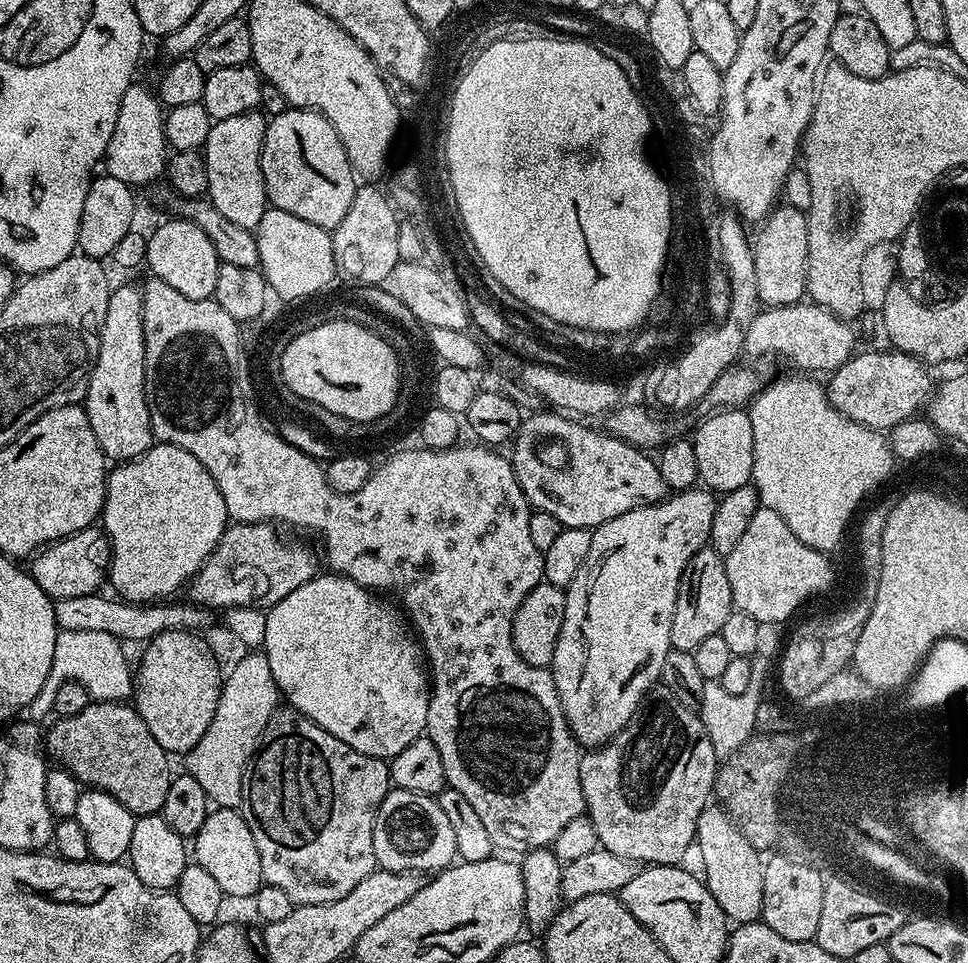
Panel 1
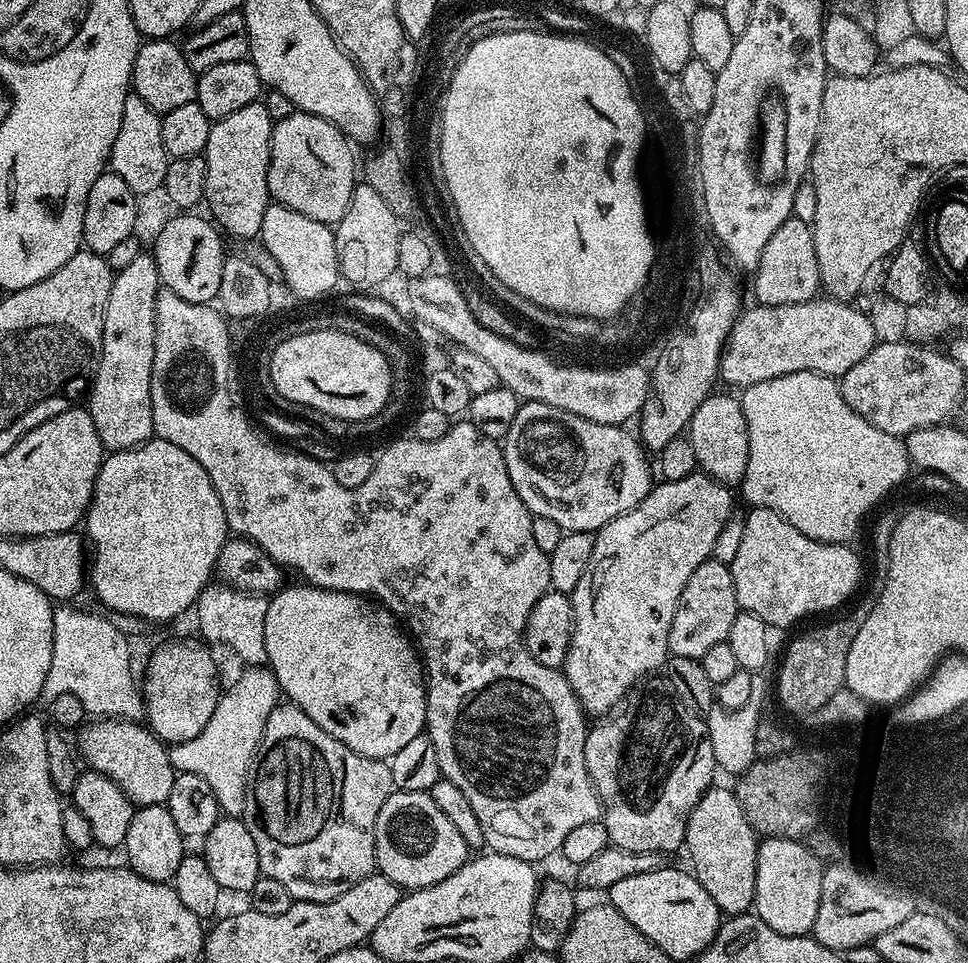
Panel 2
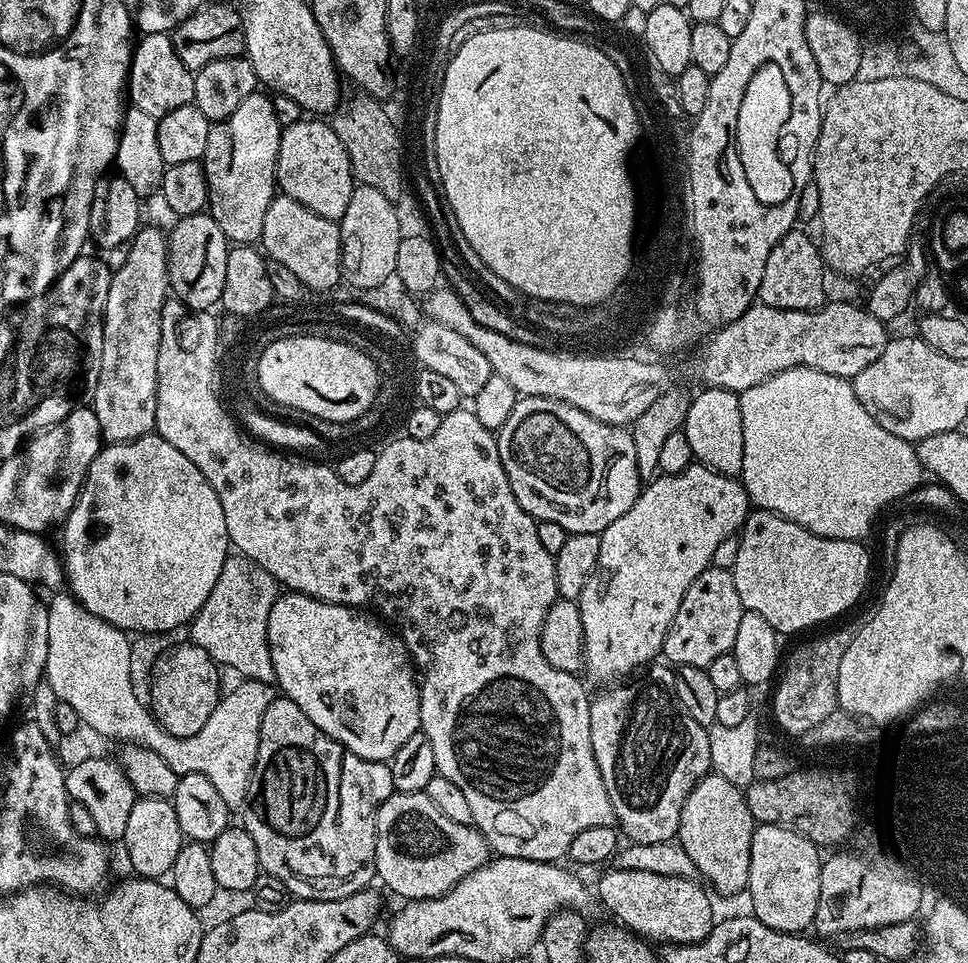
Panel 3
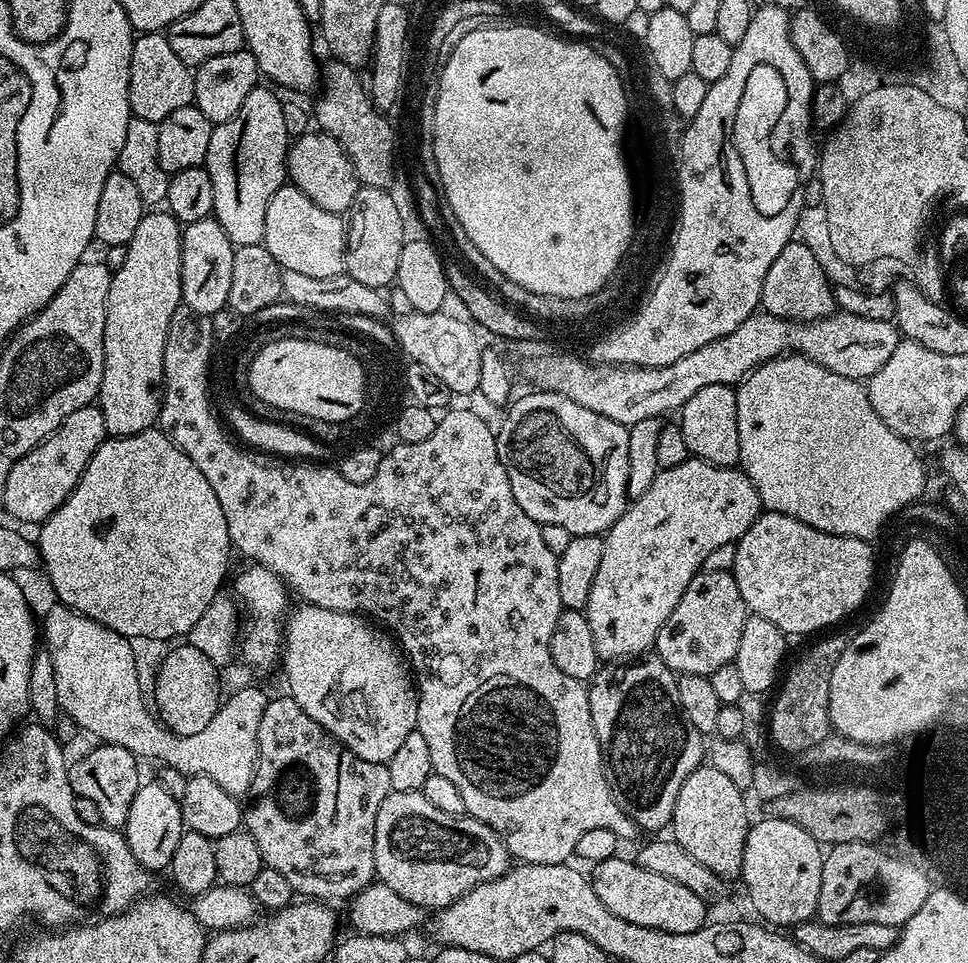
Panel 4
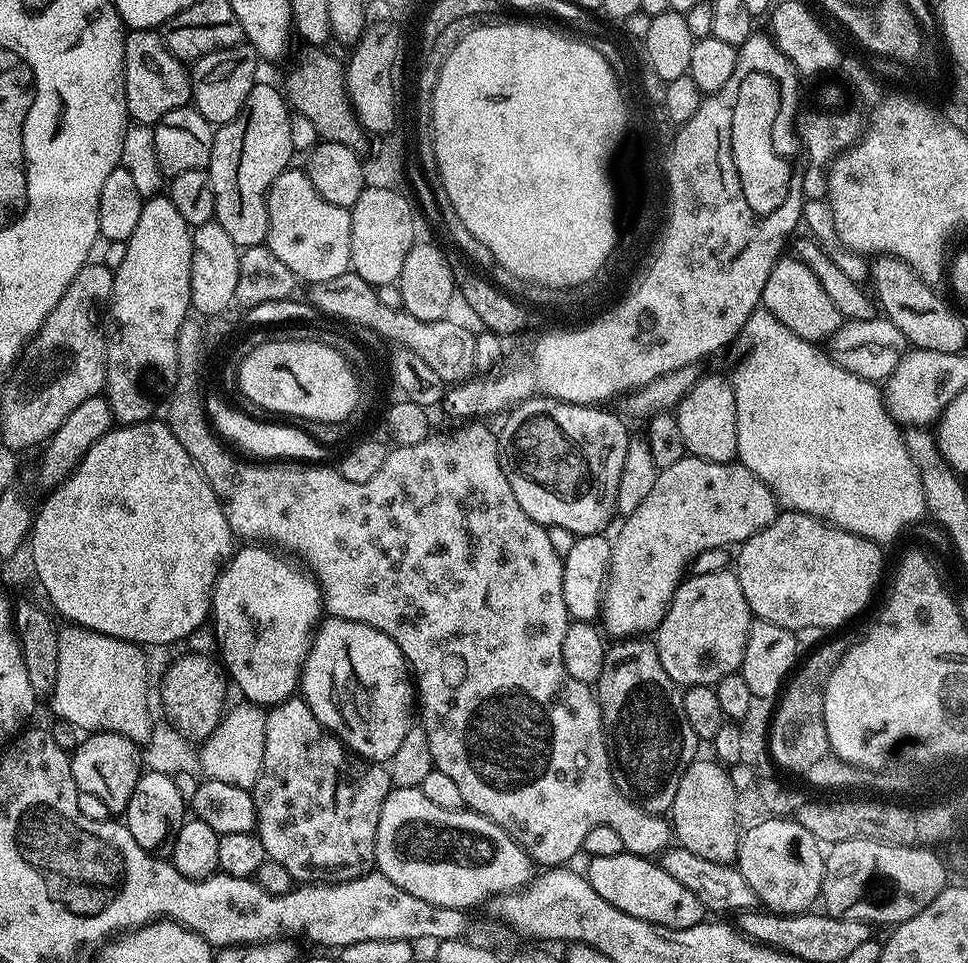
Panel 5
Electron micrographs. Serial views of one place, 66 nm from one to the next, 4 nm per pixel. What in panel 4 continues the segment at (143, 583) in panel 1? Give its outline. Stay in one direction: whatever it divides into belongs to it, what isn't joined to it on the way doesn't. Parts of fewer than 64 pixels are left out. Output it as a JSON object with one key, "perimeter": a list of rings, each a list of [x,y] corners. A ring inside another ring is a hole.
{"perimeter":[[[156,426],[133,436],[105,439],[90,458],[82,478],[76,484],[76,489],[69,494],[66,502],[62,502],[62,506],[54,515],[39,525],[38,532],[40,532],[40,540],[38,539],[40,564],[45,575],[53,583],[54,590],[57,591],[59,603],[67,608],[75,608],[83,616],[89,616],[94,622],[129,638],[134,636],[162,638],[172,642],[177,638],[187,637],[188,631],[198,618],[202,617],[210,602],[222,592],[224,575],[228,572],[228,555],[233,555],[234,552],[226,526],[226,514],[222,514],[222,506],[218,506],[218,497],[214,495],[210,482],[206,482],[202,470],[198,470],[198,466],[194,466],[194,462],[190,462],[190,458],[186,458],[186,454],[182,454],[182,450],[178,450],[178,446],[174,446],[174,442],[170,442],[165,432],[161,432]]]}

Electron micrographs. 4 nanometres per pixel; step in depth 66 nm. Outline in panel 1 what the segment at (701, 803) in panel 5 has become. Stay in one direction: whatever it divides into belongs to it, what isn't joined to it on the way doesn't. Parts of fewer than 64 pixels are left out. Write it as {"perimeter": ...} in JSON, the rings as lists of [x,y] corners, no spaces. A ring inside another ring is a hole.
{"perimeter":[[[709,803],[708,807],[702,810],[698,818],[694,843],[702,850],[705,866],[702,879],[710,894],[714,894],[714,902],[722,906],[722,910],[733,925],[757,923],[762,917],[765,861],[761,852],[743,837],[739,826],[719,803]]]}

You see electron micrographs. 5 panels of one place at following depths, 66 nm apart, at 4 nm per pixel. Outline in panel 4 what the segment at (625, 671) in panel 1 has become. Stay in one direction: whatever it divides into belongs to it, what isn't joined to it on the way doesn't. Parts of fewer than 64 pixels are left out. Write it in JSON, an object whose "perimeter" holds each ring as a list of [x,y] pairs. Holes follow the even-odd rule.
{"perimeter":[[[690,458],[686,462],[682,462],[678,466],[670,466],[669,468],[662,468],[656,477],[654,478],[654,482],[650,482],[650,490],[646,490],[646,494],[642,494],[641,496],[635,497],[629,503],[628,507],[625,508],[624,512],[621,516],[619,516],[613,523],[611,528],[608,529],[606,535],[604,536],[604,549],[602,550],[602,562],[598,562],[598,574],[594,574],[594,586],[590,586],[590,598],[588,599],[588,606],[586,609],[586,615],[588,617],[588,621],[590,622],[590,634],[594,634],[594,646],[598,650],[598,654],[600,655],[601,661],[604,662],[616,662],[612,660],[624,660],[627,661],[629,658],[639,657],[641,654],[639,652],[644,652],[653,647],[655,645],[656,639],[658,638],[658,630],[662,630],[662,626],[667,620],[670,618],[670,614],[674,614],[674,606],[678,606],[678,598],[682,598],[682,594],[686,594],[686,586],[690,586],[690,582],[695,578],[696,575],[700,573],[703,569],[704,563],[706,562],[706,557],[711,554],[713,550],[718,550],[718,546],[726,546],[727,544],[735,544],[736,541],[742,538],[742,534],[746,534],[746,530],[750,530],[750,526],[755,522],[760,516],[762,511],[762,505],[760,503],[760,499],[758,498],[758,490],[754,490],[754,486],[750,482],[750,478],[744,471],[742,471],[739,467],[735,468],[723,468],[722,466],[714,466],[710,462],[706,462],[705,460],[697,460],[695,458]]]}

